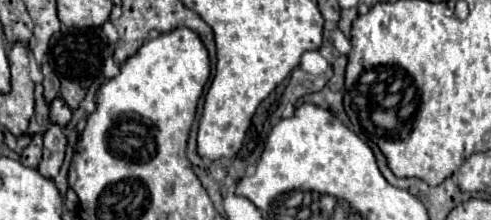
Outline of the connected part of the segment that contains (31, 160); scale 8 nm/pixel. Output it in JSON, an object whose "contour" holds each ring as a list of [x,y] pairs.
{"contour":[[[31,136],[31,144],[21,154],[21,162],[29,168],[37,168],[39,160],[41,160],[41,148],[43,148],[41,136]]]}

